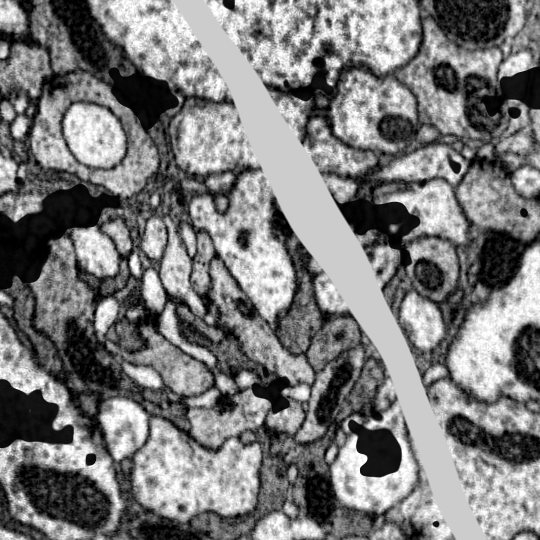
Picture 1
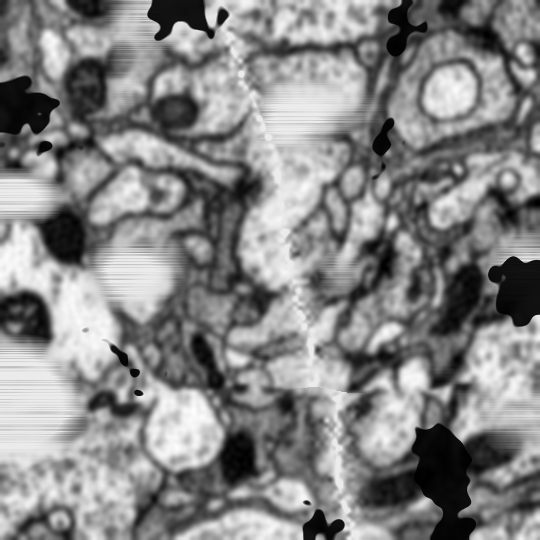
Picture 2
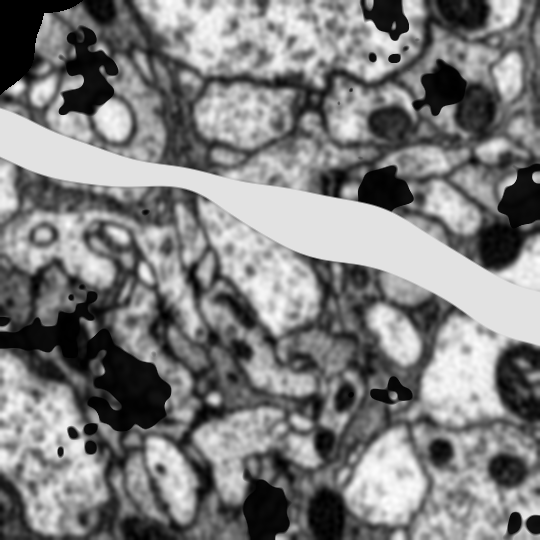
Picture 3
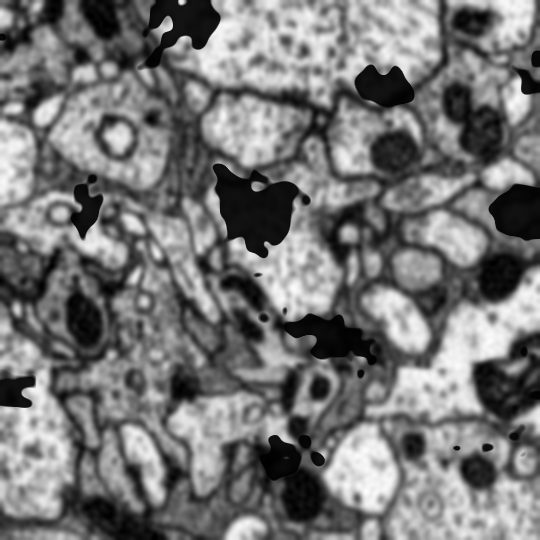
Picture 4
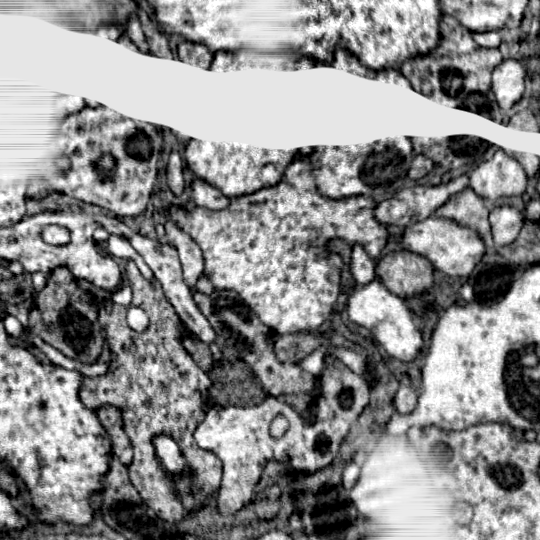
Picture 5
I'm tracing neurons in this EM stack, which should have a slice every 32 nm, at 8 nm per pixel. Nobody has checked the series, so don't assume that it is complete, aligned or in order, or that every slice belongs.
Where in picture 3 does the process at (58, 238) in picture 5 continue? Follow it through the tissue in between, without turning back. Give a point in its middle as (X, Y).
(44, 235)

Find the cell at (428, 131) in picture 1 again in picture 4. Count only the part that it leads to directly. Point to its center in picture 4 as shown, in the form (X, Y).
(430, 158)

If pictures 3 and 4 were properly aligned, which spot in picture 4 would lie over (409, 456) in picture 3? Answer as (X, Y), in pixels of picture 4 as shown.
(384, 447)

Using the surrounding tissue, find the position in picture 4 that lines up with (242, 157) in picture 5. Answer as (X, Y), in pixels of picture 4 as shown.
(258, 127)

